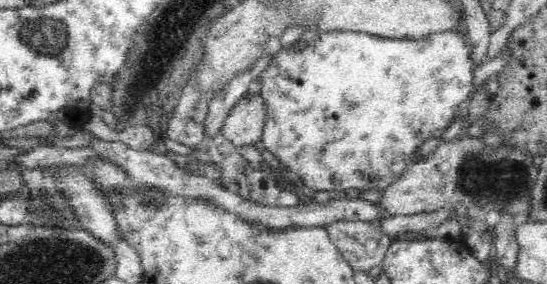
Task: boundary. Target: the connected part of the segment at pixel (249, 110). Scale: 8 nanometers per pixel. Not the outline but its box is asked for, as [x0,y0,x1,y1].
[221,92,268,149]

